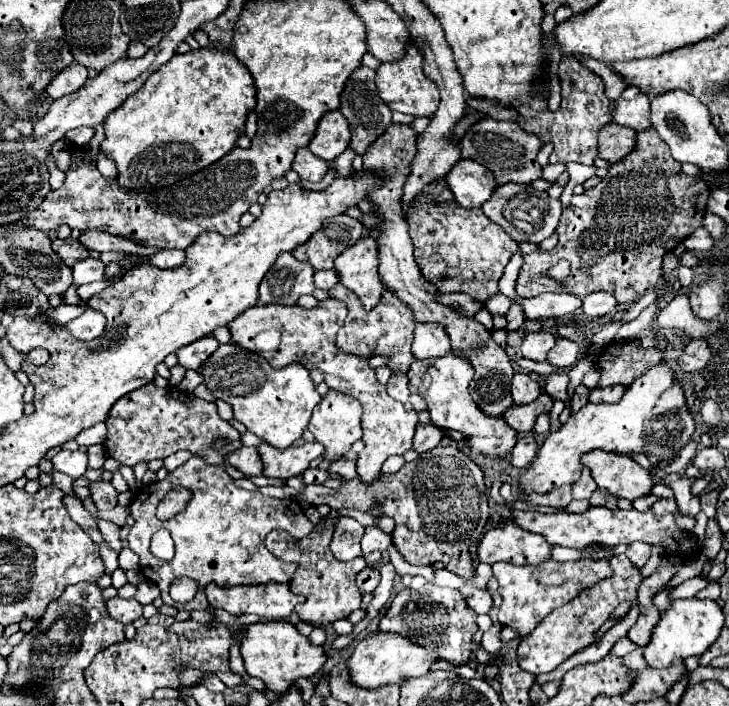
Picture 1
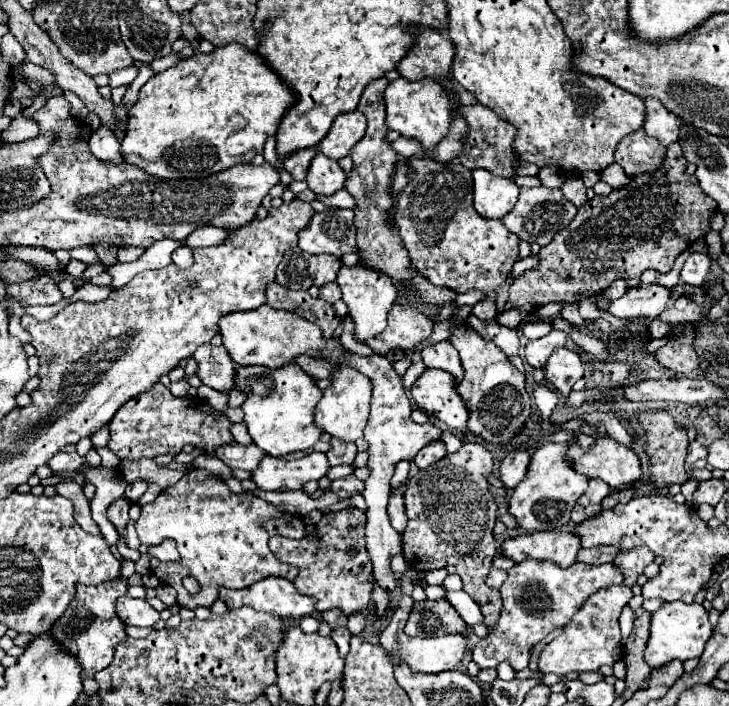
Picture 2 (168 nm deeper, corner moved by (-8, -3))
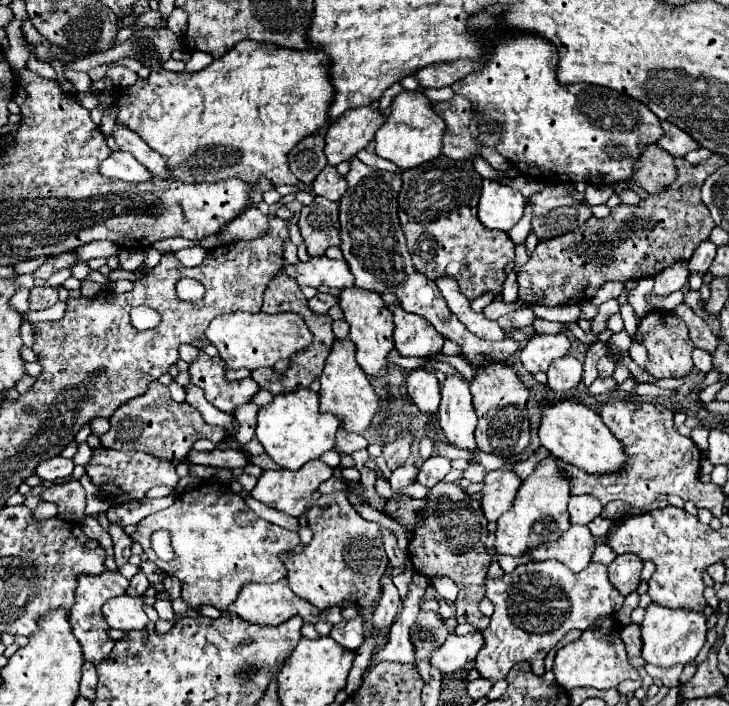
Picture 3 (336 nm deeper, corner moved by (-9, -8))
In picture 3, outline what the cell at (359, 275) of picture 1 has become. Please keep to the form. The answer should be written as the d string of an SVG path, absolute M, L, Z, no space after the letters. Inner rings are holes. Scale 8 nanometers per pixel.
M352 286L340 292L340 308L344 312L344 320L350 324L350 340L356 344L356 360L360 368L368 376L384 374L388 366L388 352L394 348L394 340L392 340L394 322L392 322L392 312L386 306L384 298L378 292Z

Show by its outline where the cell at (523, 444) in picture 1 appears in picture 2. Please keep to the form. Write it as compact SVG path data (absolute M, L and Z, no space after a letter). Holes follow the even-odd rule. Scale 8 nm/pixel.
M515 451L515 453L509 453L503 461L501 461L501 467L499 467L499 479L501 483L507 487L507 489L513 489L527 473L527 467L529 467L529 453L525 451Z

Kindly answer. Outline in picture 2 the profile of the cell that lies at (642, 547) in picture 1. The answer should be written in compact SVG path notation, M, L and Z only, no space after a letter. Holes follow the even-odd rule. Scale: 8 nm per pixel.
M635 547L635 549L629 549L629 551L619 551L619 555L615 557L613 565L623 573L625 577L625 585L633 587L639 579L639 575L643 573L643 569L653 563L655 555L651 553L651 549L647 547Z

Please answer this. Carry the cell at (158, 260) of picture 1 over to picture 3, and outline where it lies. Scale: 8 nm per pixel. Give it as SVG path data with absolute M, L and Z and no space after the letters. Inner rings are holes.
M190 246L190 248L184 248L184 250L178 250L176 252L176 258L184 264L184 266L196 266L200 264L204 258L208 256L208 252L200 246Z

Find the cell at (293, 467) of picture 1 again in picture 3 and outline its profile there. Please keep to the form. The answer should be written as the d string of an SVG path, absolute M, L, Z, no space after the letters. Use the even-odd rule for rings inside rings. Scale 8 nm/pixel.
M312 460L308 464L304 464L304 468L292 472L292 470L266 470L262 472L262 476L258 478L258 484L256 488L250 492L256 500L264 502L266 506L272 506L284 514L290 514L290 516L302 516L304 510L306 510L306 504L308 504L308 498L310 494L322 484L326 482L328 478L334 476L334 470L320 462L320 460Z

